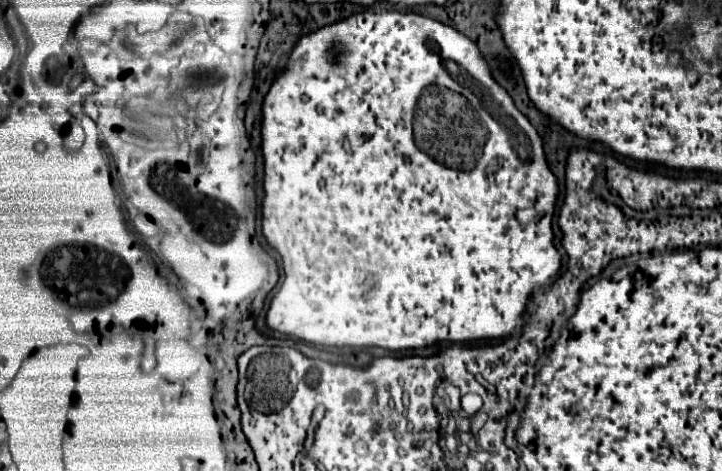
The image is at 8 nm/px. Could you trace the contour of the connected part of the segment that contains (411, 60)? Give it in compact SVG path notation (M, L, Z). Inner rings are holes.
M371 7L345 21L301 37L289 55L285 71L275 79L263 101L261 135L261 151L265 157L263 235L275 249L279 249L285 265L285 283L271 301L267 325L283 335L291 335L313 345L375 345L389 351L421 349L437 341L497 339L509 335L517 327L529 295L535 295L539 287L549 283L551 277L560 271L561 255L553 247L551 231L559 187L555 175L547 167L541 137L531 127L527 117L513 105L507 91L491 77L491 71L481 59L475 43L449 25L415 13L395 13ZM331 43L343 43L343 47L347 47L347 55L343 55L343 59L331 59L331 55L327 55L327 47L331 47ZM393 125L409 125L411 131L393 133L397 129ZM521 209L529 209L529 215L517 215Z

